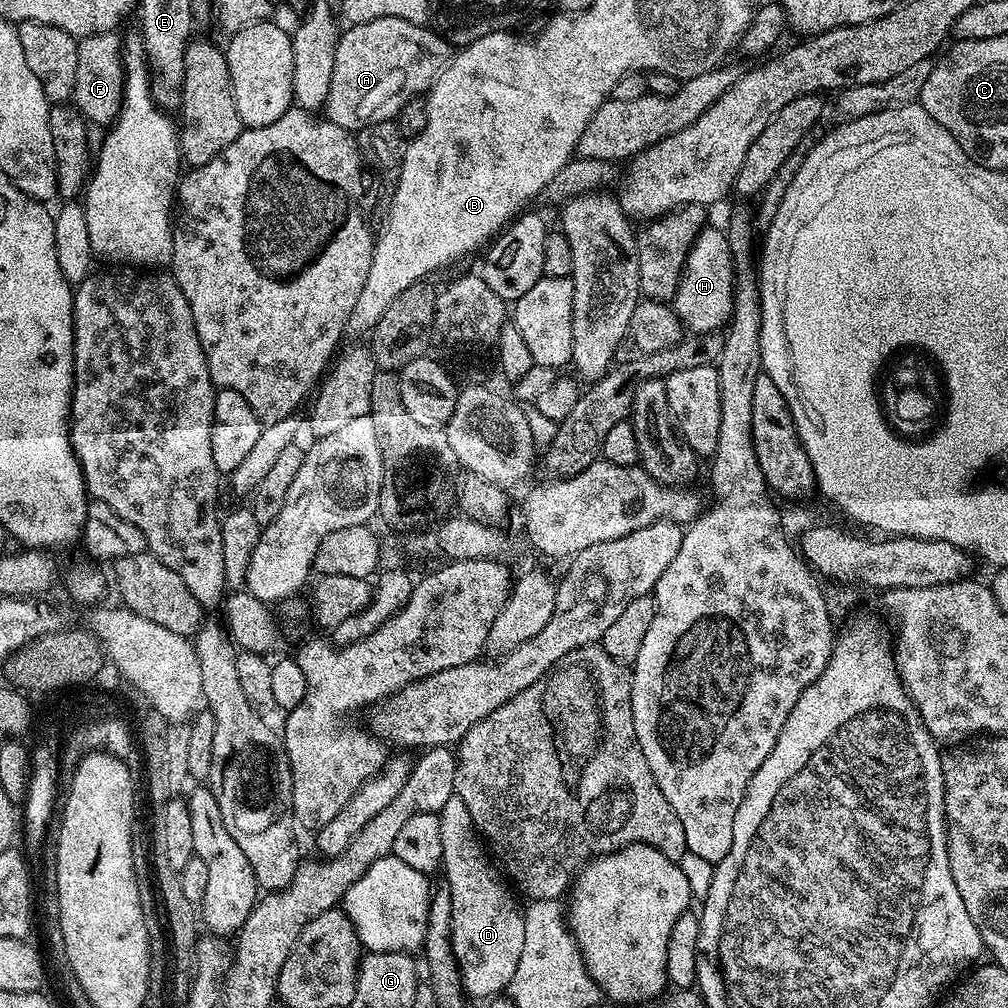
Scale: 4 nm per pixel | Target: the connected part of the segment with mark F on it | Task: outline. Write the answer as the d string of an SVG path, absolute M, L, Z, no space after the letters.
M119 31L85 36L78 43L78 75L74 78L71 103L89 124L110 126L115 122L124 97L124 57Z

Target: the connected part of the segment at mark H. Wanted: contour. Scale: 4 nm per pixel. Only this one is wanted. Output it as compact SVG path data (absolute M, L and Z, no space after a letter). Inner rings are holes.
M706 226L692 244L670 307L676 319L689 333L720 332L732 318L734 273L727 235L712 226Z

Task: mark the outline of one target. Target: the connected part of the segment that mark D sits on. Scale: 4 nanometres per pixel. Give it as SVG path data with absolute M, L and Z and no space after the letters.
M453 794L438 815L442 826L442 873L452 903L452 959L456 961L460 983L469 997L496 998L507 989L510 978L514 978L514 970L518 970L522 942L526 942L524 914L521 905L516 905L515 898L508 893L509 885L502 879L501 873L492 869L493 861L484 857L486 848L477 833L476 824L470 818L470 810L466 810L466 802Z

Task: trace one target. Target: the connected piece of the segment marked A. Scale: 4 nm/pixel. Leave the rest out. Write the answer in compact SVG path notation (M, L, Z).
M386 16L347 28L336 44L330 94L327 95L324 114L332 124L351 132L360 131L374 122L395 119L407 102L427 93L450 59L450 45L439 32L404 18Z

